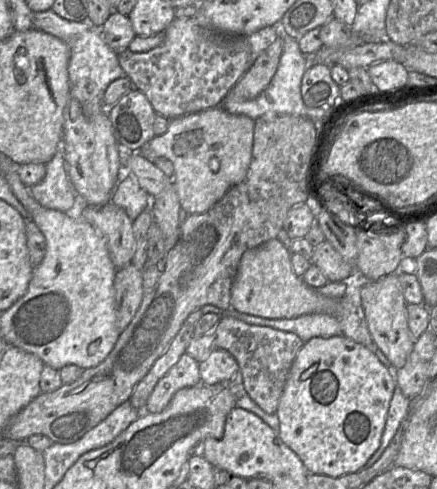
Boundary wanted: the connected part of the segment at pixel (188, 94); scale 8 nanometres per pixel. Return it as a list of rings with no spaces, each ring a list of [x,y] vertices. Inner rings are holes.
[[[175,18],[164,31],[164,40],[156,48],[142,53],[129,49],[117,53],[118,61],[133,88],[143,92],[157,114],[166,118],[186,115],[222,105],[224,98],[252,65],[252,53],[245,36],[219,32],[200,18]]]

